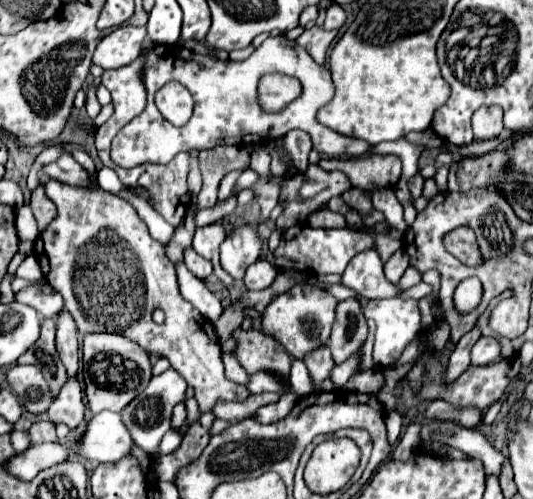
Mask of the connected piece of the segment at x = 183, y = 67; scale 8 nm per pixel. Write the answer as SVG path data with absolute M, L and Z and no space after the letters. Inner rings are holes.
M284 35L268 37L244 61L218 61L210 55L194 53L184 47L150 45L150 49L146 49L144 53L142 83L148 99L144 113L124 125L112 141L110 157L118 167L124 169L132 169L144 163L168 163L180 151L190 153L194 149L202 151L216 145L258 145L282 137L290 129L306 131L312 137L314 149L328 157L362 157L372 149L370 143L344 137L316 119L318 109L334 97L334 83L330 71L324 65L314 63L304 49L298 49L298 45L294 41L288 41ZM266 73L282 73L296 77L302 83L302 95L278 113L266 111L258 101L258 85ZM170 81L184 85L194 97L194 113L190 121L182 127L172 127L154 105L154 93Z

